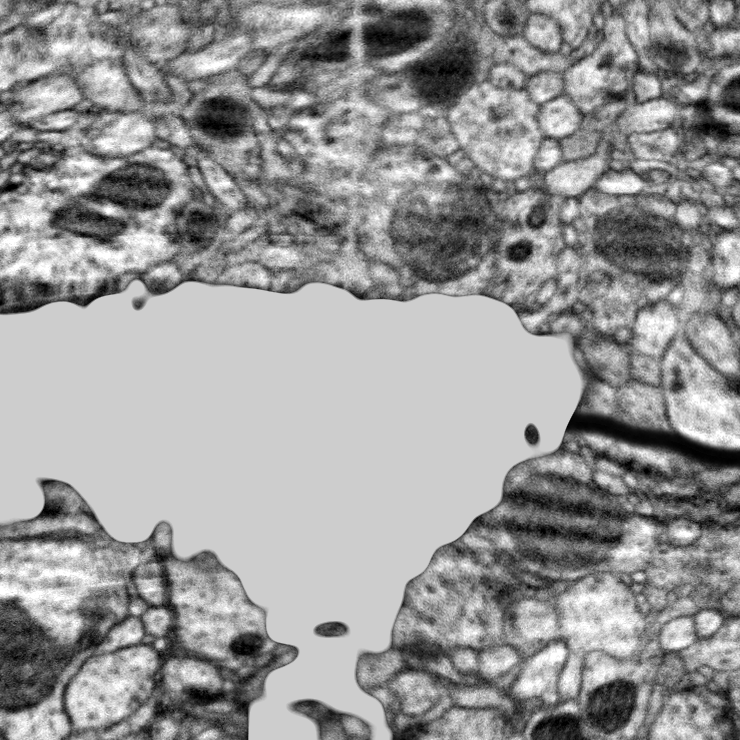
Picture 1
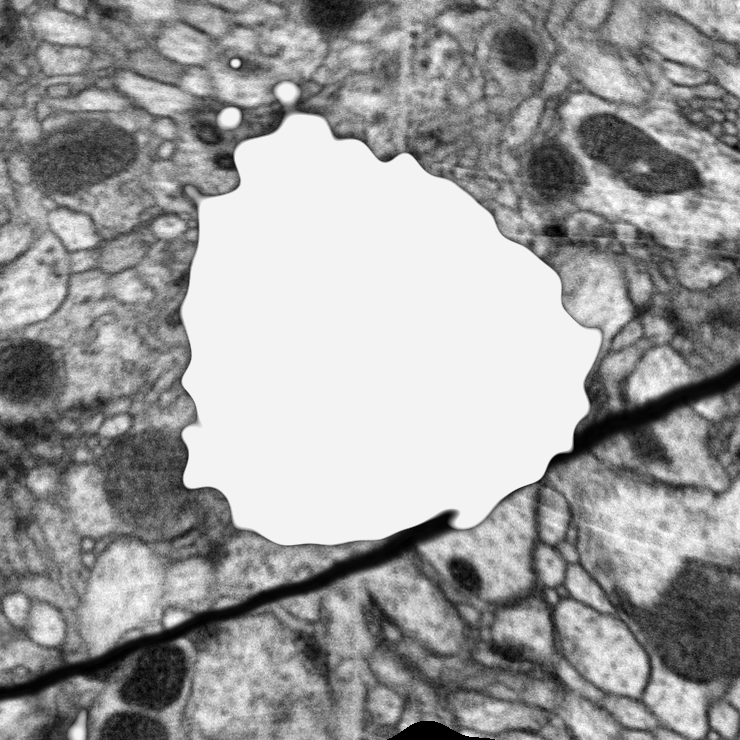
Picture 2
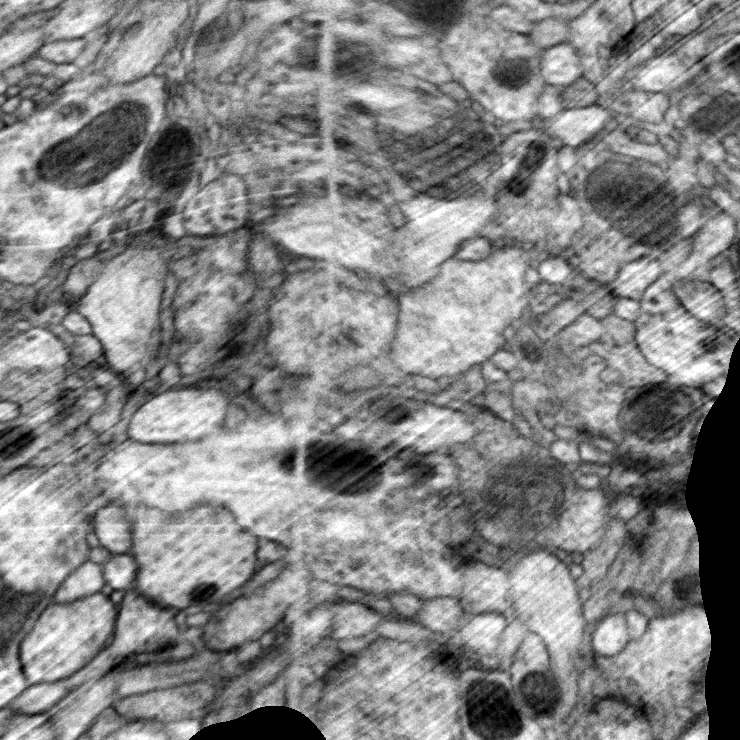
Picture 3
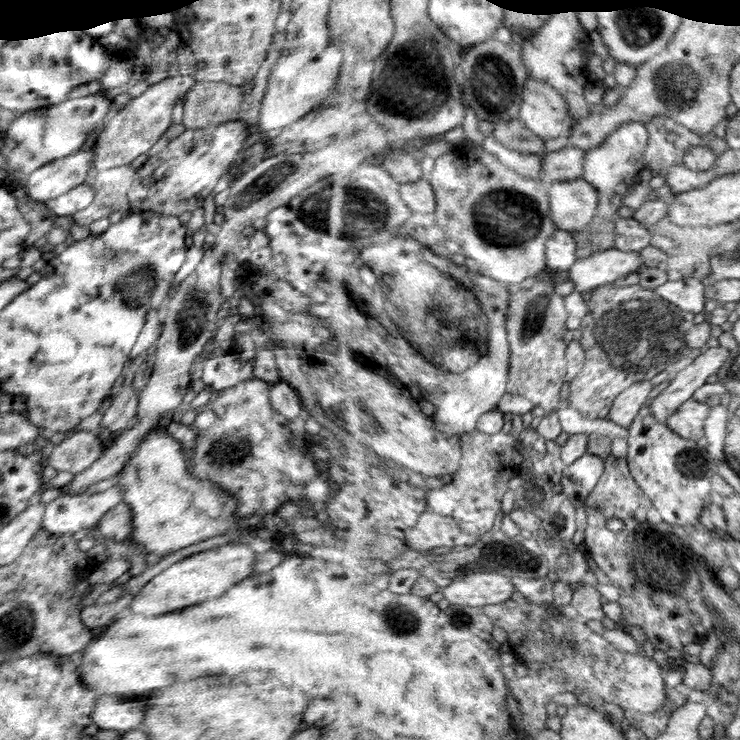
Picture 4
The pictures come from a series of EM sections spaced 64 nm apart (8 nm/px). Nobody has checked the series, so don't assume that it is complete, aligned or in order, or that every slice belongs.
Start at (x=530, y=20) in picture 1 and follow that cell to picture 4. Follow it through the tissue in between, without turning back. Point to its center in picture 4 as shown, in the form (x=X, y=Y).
(x=543, y=111)

